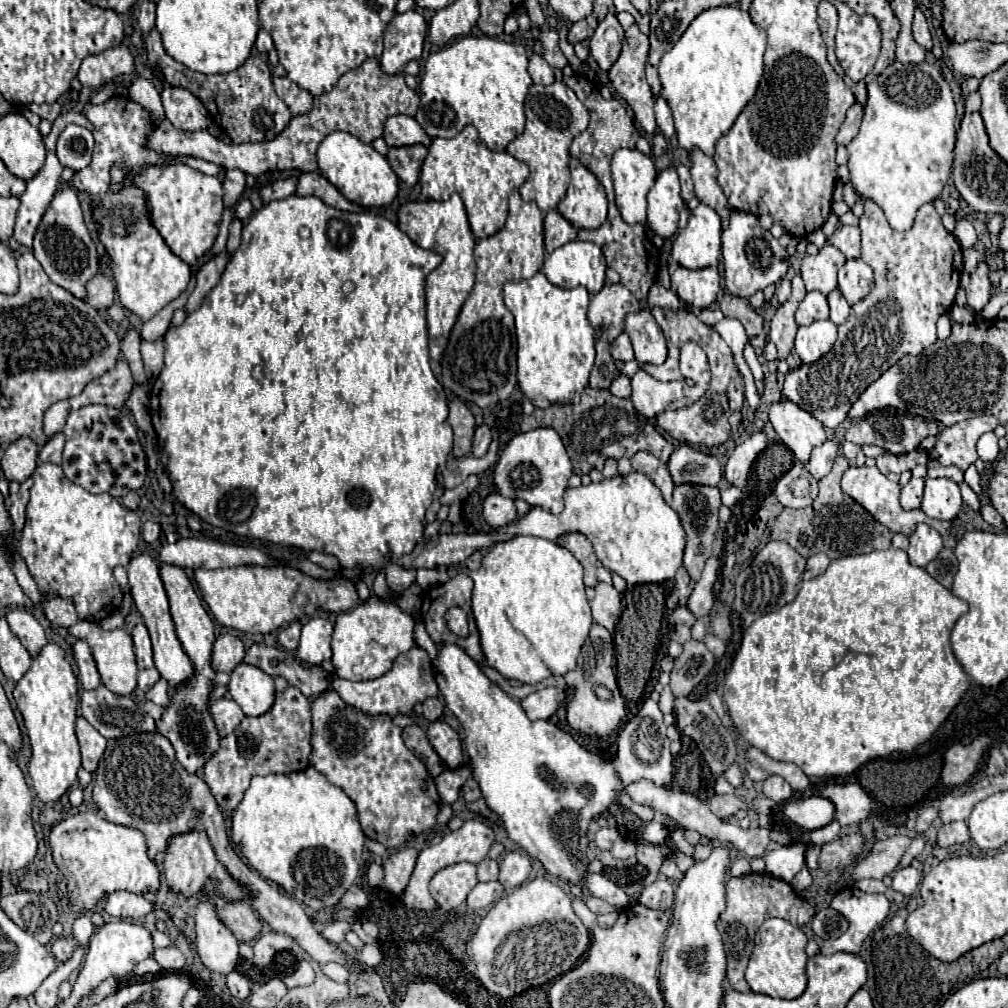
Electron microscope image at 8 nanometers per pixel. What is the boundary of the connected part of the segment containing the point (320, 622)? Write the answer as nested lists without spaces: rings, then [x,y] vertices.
[[[311,618],[301,630],[297,660],[309,666],[319,666],[323,660],[331,660],[331,634],[333,624],[327,618]]]

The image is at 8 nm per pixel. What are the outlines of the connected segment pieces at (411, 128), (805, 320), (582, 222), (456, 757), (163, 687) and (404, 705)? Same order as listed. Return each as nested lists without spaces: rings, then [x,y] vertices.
[[[389,116],[383,130],[383,140],[387,146],[411,146],[411,144],[431,144],[431,138],[423,132],[411,116]]]
[[[807,292],[807,296],[803,298],[803,302],[797,308],[795,320],[799,326],[811,324],[815,320],[827,320],[829,318],[829,304],[827,304],[827,296],[825,294],[817,294],[815,292]]]
[[[571,158],[571,182],[557,204],[557,210],[575,228],[597,228],[607,218],[607,198],[597,178],[577,160]]]
[[[433,722],[427,730],[427,738],[439,758],[449,766],[449,768],[459,768],[463,762],[463,750],[461,750],[461,738],[459,734],[445,722]]]
[[[160,678],[160,680],[146,693],[146,698],[157,705],[167,706],[169,703],[168,691],[169,685],[167,681]]]
[[[411,648],[409,652],[395,658],[393,668],[375,680],[343,680],[331,678],[331,688],[343,698],[345,704],[365,710],[365,714],[409,714],[417,702],[423,702],[429,696],[437,696],[437,682],[433,674],[433,664],[423,648]]]

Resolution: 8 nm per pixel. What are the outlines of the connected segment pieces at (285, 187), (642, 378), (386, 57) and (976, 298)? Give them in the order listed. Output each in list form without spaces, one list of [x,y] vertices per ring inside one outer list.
[[[285,178],[285,180],[277,180],[269,186],[265,186],[261,190],[261,198],[263,198],[263,202],[281,200],[281,198],[287,198],[287,196],[295,194],[295,190],[297,190],[297,180],[295,178]]]
[[[685,342],[681,346],[679,366],[683,370],[683,376],[681,376],[681,380],[675,380],[675,382],[659,382],[659,380],[651,378],[643,368],[637,370],[637,374],[631,378],[631,386],[633,386],[631,402],[639,414],[643,414],[645,418],[653,418],[653,416],[661,414],[663,410],[675,410],[675,408],[693,404],[695,400],[699,400],[705,394],[711,374],[709,374],[707,354],[701,350],[701,346],[697,346],[695,342]]]
[[[409,10],[395,14],[385,28],[385,50],[381,56],[381,68],[387,74],[401,72],[409,60],[419,60],[423,42],[427,36],[427,20],[421,12]]]
[[[981,262],[977,266],[977,270],[971,274],[969,286],[965,288],[965,292],[967,292],[967,306],[973,312],[981,312],[983,306],[991,298],[991,282],[987,278],[987,272],[989,272],[989,266],[985,262]]]

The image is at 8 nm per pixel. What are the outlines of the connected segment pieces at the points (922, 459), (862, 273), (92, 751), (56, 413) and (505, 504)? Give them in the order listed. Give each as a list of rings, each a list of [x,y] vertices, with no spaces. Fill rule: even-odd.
[[[921,449],[913,450],[910,453],[902,455],[885,452],[885,454],[881,454],[881,456],[877,458],[877,468],[879,468],[883,474],[901,474],[906,470],[912,470],[917,465],[925,465],[927,459],[927,451]]]
[[[847,260],[839,270],[839,290],[849,304],[859,302],[873,286],[873,270],[861,260]]]
[[[83,716],[77,718],[77,740],[81,746],[83,768],[87,772],[95,772],[95,768],[97,768],[97,764],[105,752],[107,740]]]
[[[65,400],[53,404],[47,412],[45,412],[45,420],[43,420],[43,430],[47,434],[47,438],[51,438],[53,434],[61,432],[65,426]]]
[[[491,494],[483,502],[483,518],[493,528],[513,524],[517,520],[515,502],[511,498],[501,496],[501,494]]]

